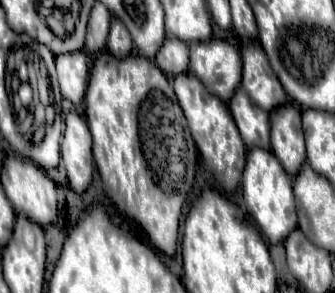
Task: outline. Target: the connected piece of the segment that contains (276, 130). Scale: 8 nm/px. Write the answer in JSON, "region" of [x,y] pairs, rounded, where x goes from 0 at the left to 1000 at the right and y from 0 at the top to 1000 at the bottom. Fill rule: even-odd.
{"region":[[[869,355],[833,362],[809,382],[809,512],[857,594],[881,601],[910,553],[910,457],[899,430],[899,382]]]}

